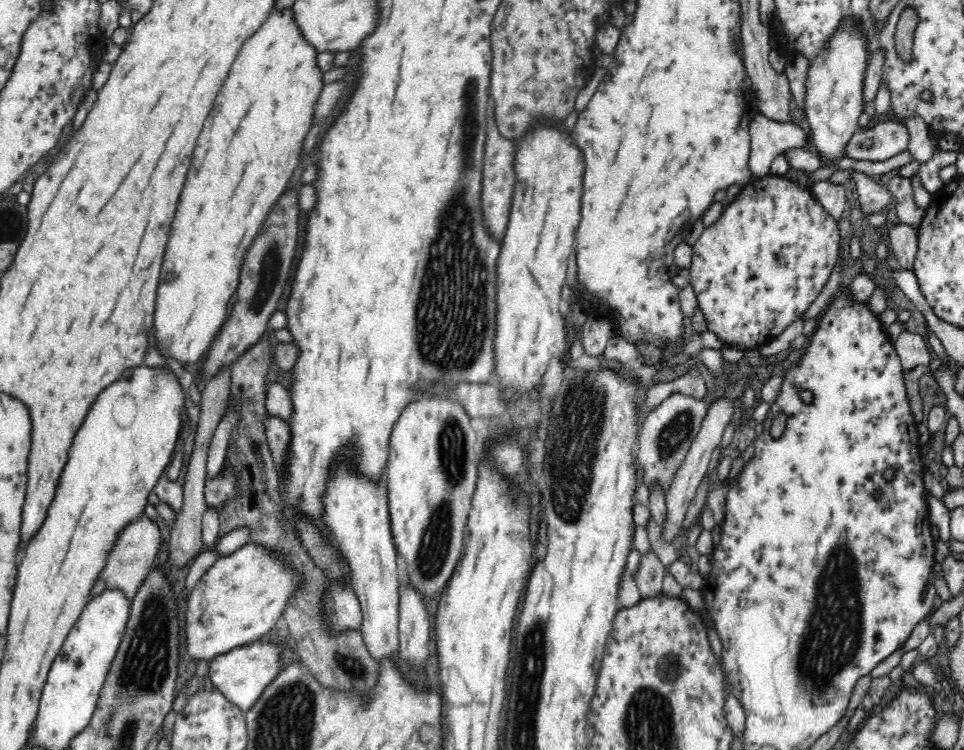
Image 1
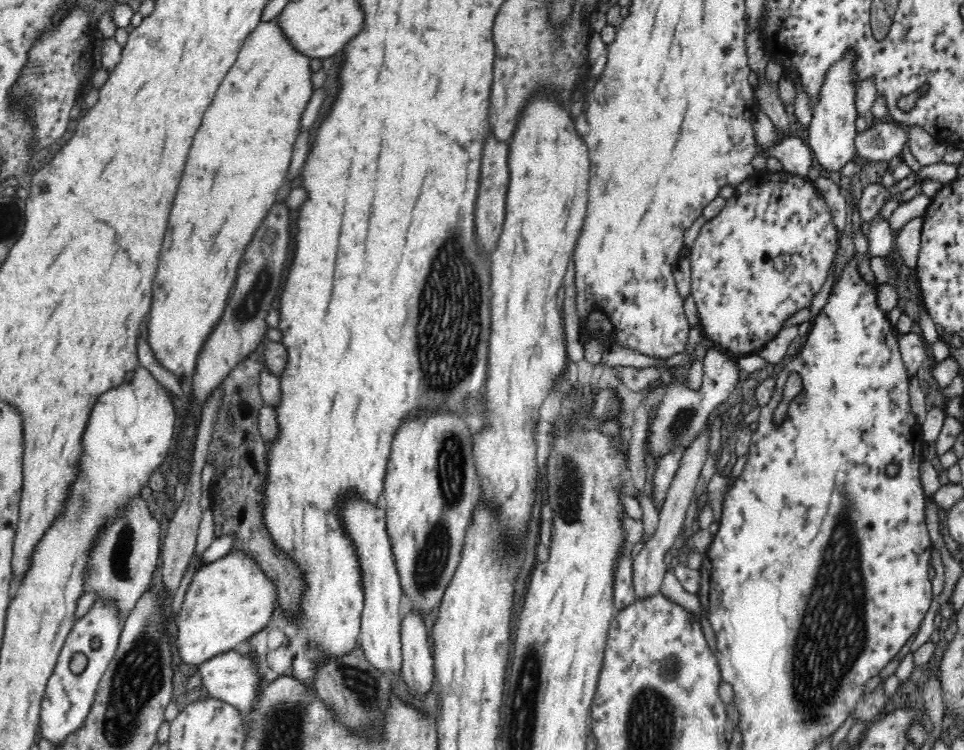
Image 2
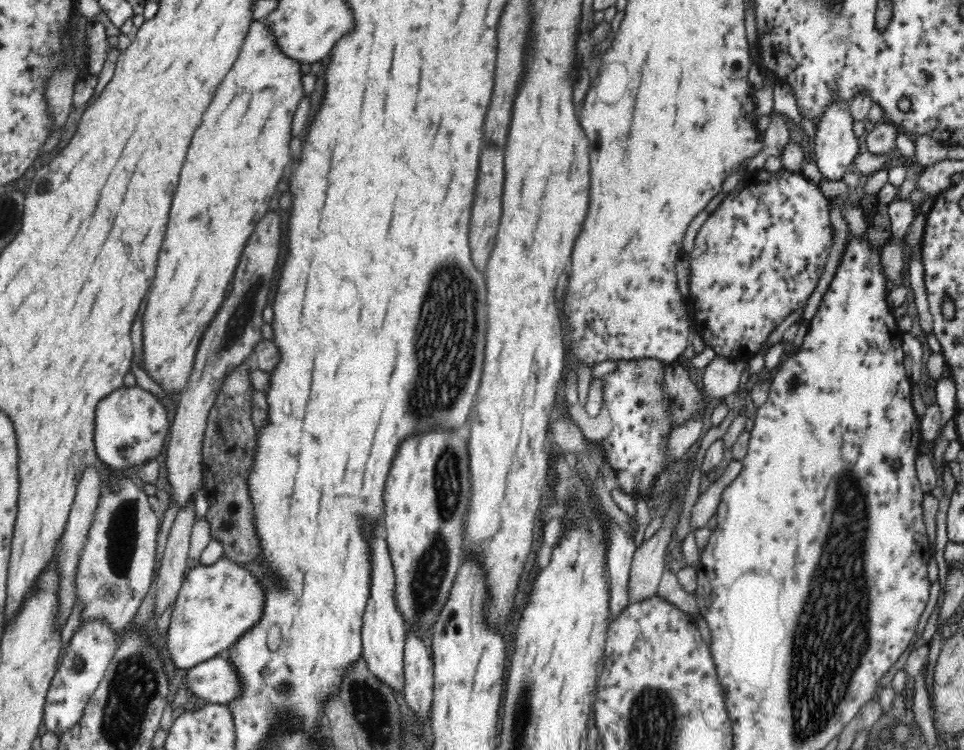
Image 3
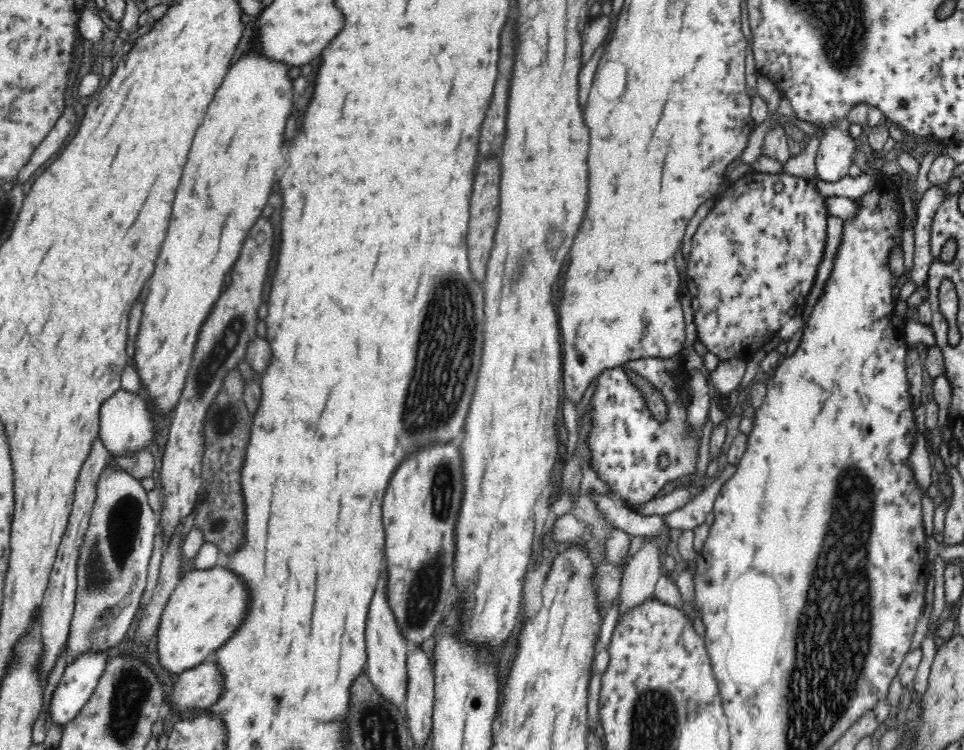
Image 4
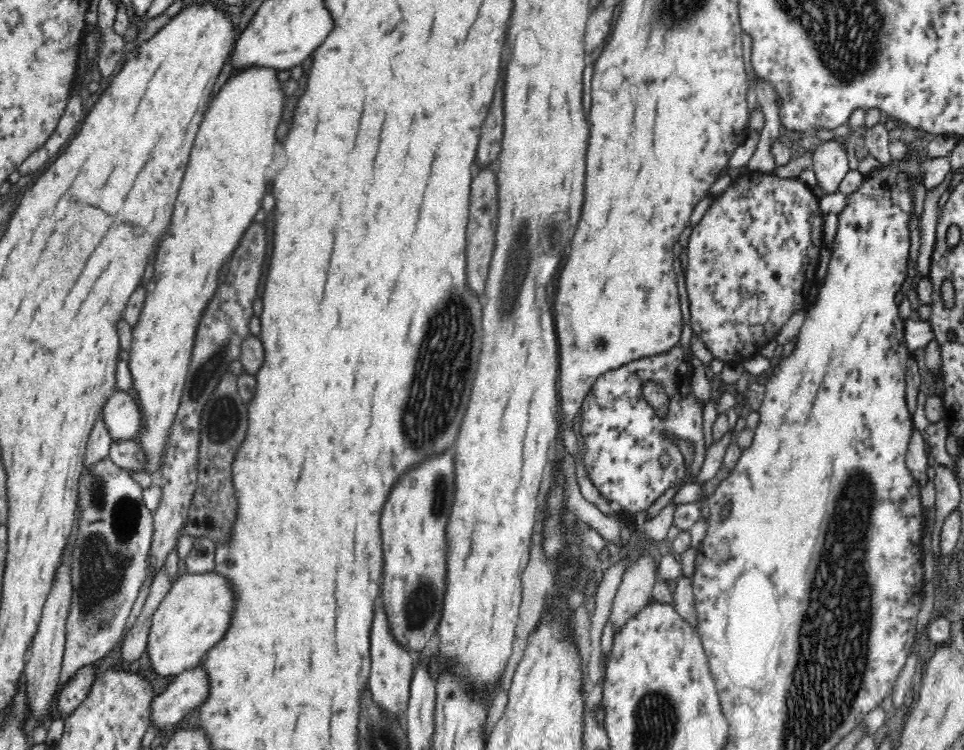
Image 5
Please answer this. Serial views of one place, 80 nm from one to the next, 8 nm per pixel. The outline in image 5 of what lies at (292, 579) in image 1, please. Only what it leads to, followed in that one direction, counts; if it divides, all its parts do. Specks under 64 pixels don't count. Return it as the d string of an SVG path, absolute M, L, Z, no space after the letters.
M214 572L184 574L174 580L168 594L152 614L146 652L150 667L158 676L176 676L198 667L203 656L222 640L230 626L234 608L234 593L226 578Z

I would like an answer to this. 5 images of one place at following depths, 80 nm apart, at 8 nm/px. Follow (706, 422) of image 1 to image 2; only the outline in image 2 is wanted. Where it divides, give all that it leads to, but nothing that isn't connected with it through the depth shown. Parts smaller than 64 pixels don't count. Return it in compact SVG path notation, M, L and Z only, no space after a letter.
M710 427L704 430L698 439L693 441L691 445L686 448L682 455L680 466L672 479L672 484L667 490L663 507L659 511L659 522L652 536L647 538L642 549L633 556L633 582L634 595L638 599L645 599L652 595L660 593L660 584L664 579L668 566L664 563L664 556L668 551L674 551L676 548L676 541L680 534L680 530L684 527L684 514L688 510L690 498L694 496L695 487L699 480L700 472L706 456L708 456L708 448L710 441Z

